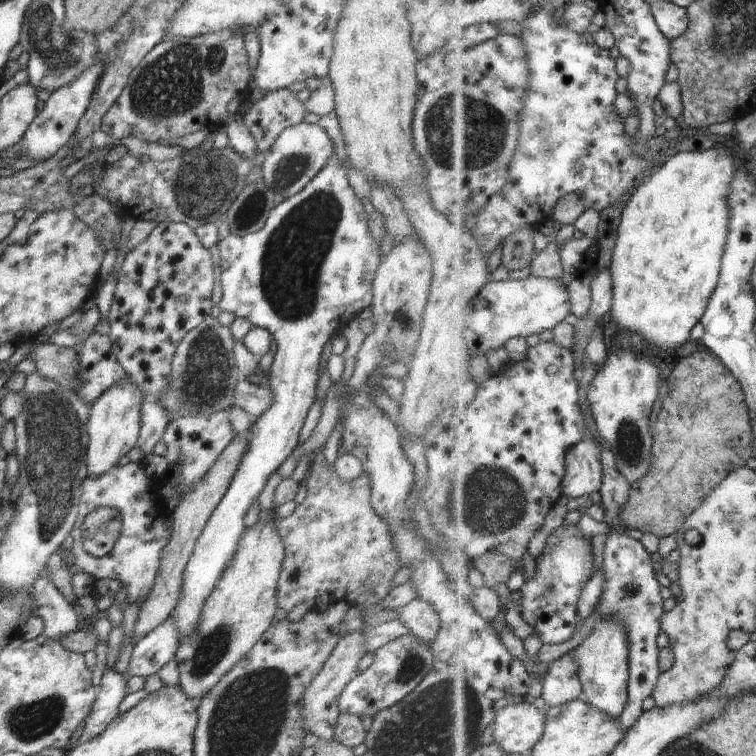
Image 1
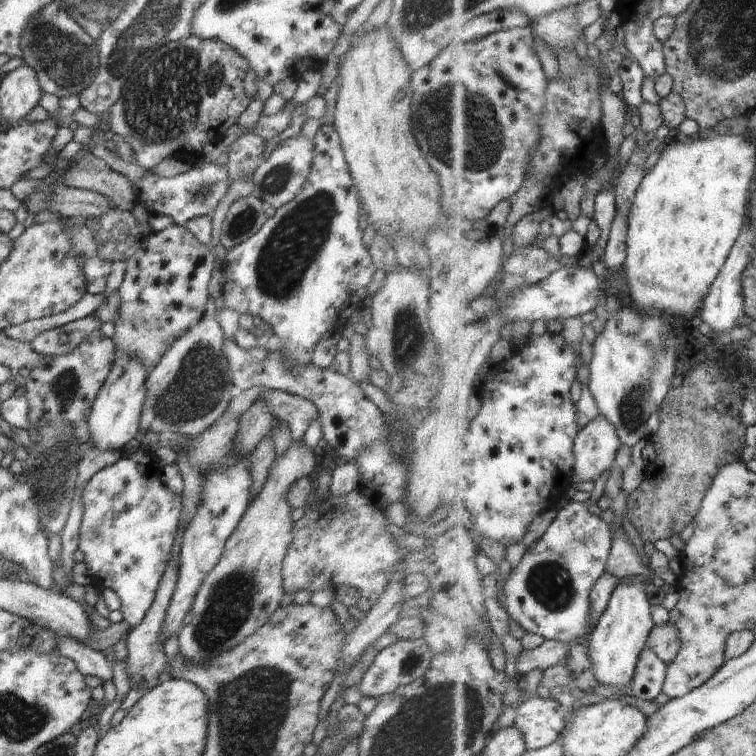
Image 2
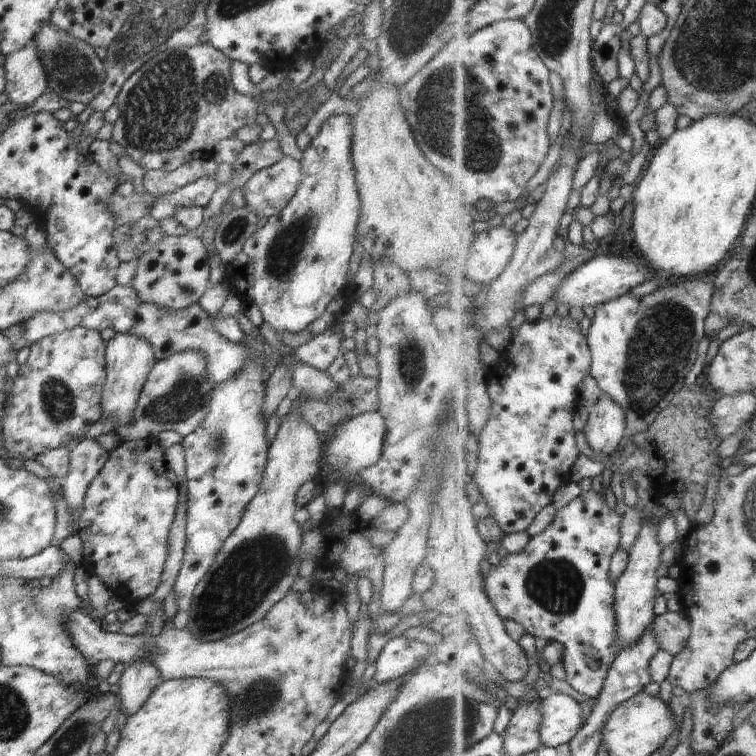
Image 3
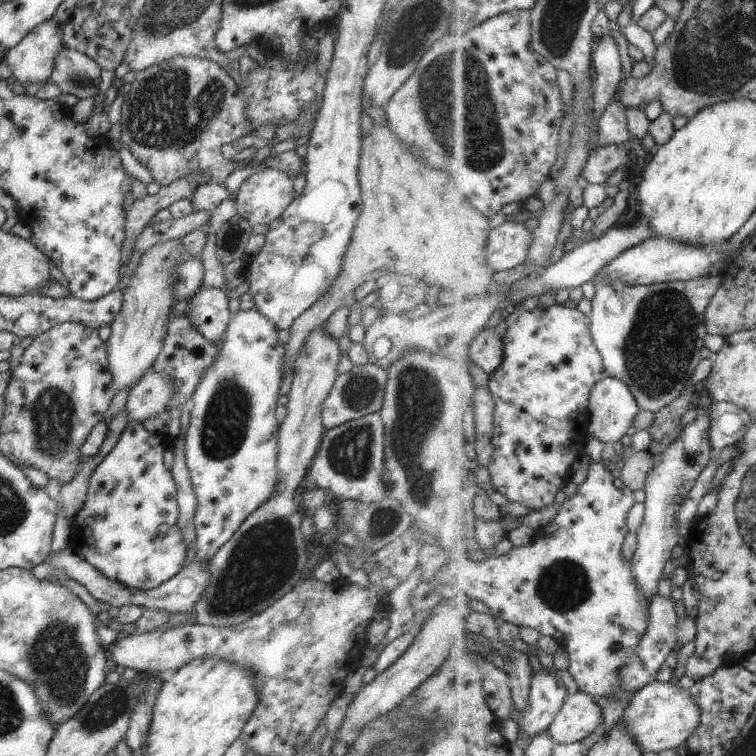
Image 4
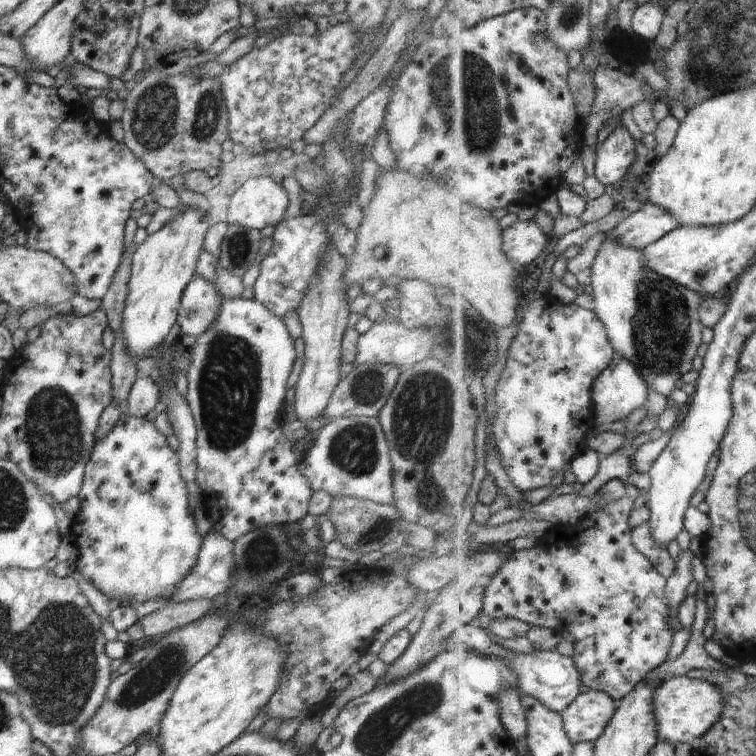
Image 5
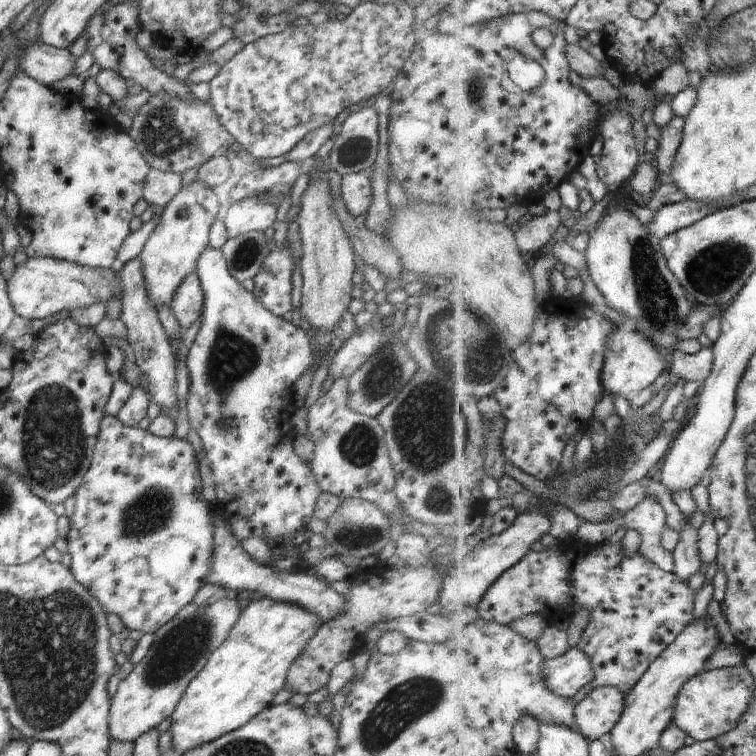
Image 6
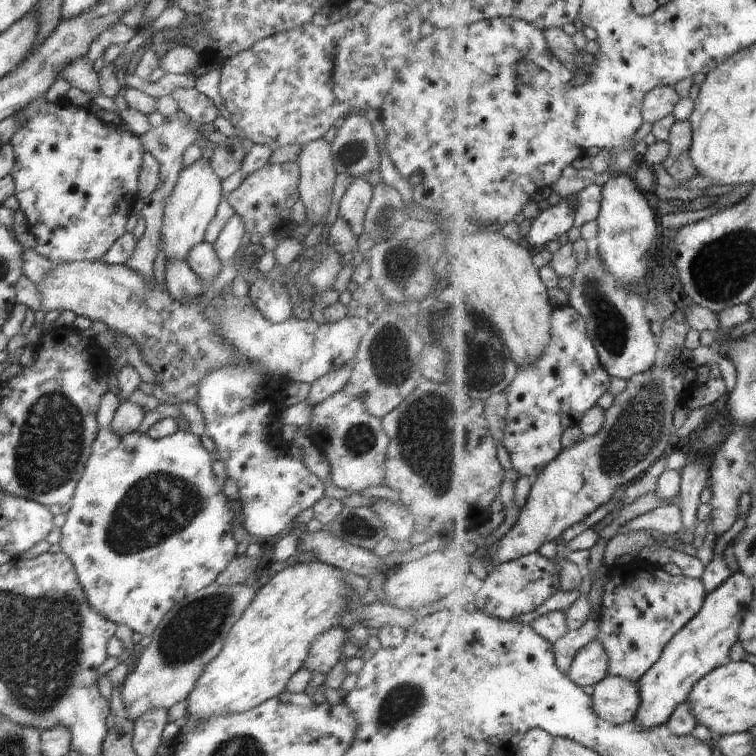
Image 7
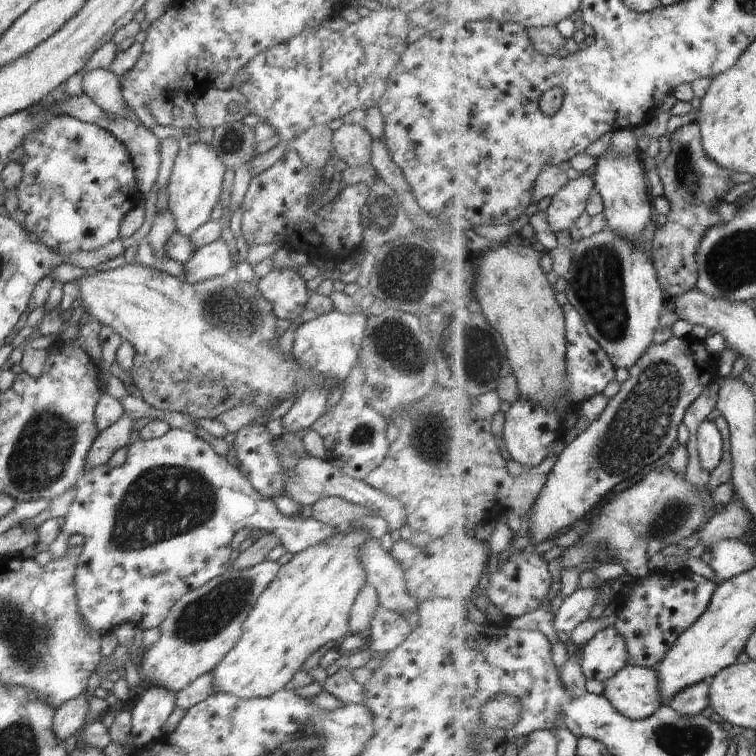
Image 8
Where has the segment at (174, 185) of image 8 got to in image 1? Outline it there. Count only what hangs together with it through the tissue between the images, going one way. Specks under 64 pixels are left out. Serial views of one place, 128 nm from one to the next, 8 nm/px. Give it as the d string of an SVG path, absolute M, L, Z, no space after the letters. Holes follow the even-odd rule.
M130 376L112 384L91 405L88 422L86 423L89 442L86 450L87 476L98 478L118 465L118 458L128 454L137 445L141 427L140 408L144 404L144 396L136 382Z

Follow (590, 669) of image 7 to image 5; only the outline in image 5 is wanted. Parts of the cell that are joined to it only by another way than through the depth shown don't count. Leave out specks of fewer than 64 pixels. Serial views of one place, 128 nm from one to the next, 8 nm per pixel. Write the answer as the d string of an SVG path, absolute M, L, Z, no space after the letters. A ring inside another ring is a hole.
M477 623L468 625L468 628L458 628L452 630L452 634L446 638L444 644L446 651L470 651L476 650L480 654L494 654L494 656L502 656L508 658L508 666L512 666L518 674L520 674L520 684L522 691L528 692L535 696L541 703L546 704L550 710L563 712L580 696L580 688L584 685L582 680L582 666L575 657L566 656L562 652L556 650L552 652L540 652L535 650L530 653L518 653L514 650L504 648L500 642L492 640L492 636L485 628L482 628Z

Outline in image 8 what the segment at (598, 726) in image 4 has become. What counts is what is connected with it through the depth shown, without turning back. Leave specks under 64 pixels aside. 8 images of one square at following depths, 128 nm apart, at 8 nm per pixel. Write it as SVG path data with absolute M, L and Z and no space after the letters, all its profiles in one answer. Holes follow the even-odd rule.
M628 665L608 681L605 694L612 700L616 710L620 710L628 718L637 721L654 716L666 704L664 690L660 686L660 670L658 670L658 667L648 668L646 666Z

